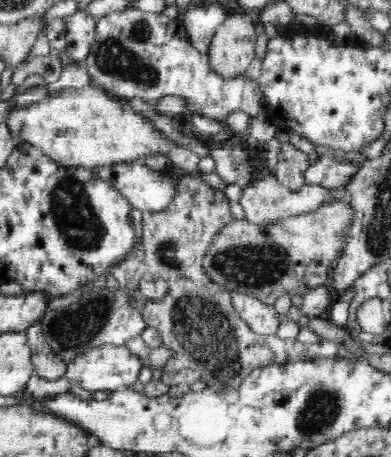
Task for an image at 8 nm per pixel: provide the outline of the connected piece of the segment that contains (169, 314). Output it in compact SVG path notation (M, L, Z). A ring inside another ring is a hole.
M191 174L174 178L174 189L176 194L170 204L160 214L152 214L164 224L143 224L136 256L110 270L124 292L131 294L134 308L142 313L147 326L161 333L163 344L172 355L163 367L163 383L173 387L201 381L213 390L238 389L256 368L294 363L296 356L302 361L296 342L275 335L252 334L235 310L231 294L210 281L204 272L202 258L210 240L233 219L228 197ZM150 274L168 282L170 290L161 301L151 301L139 291L140 278Z

